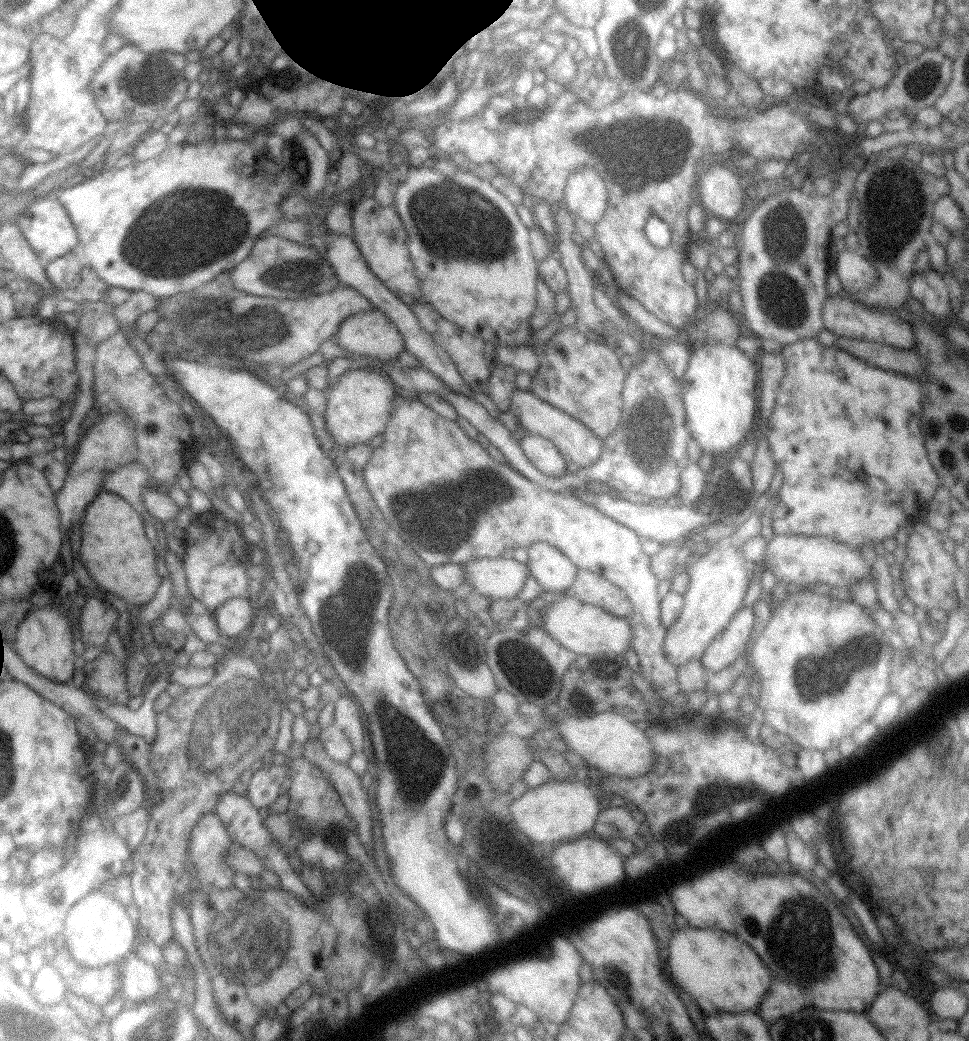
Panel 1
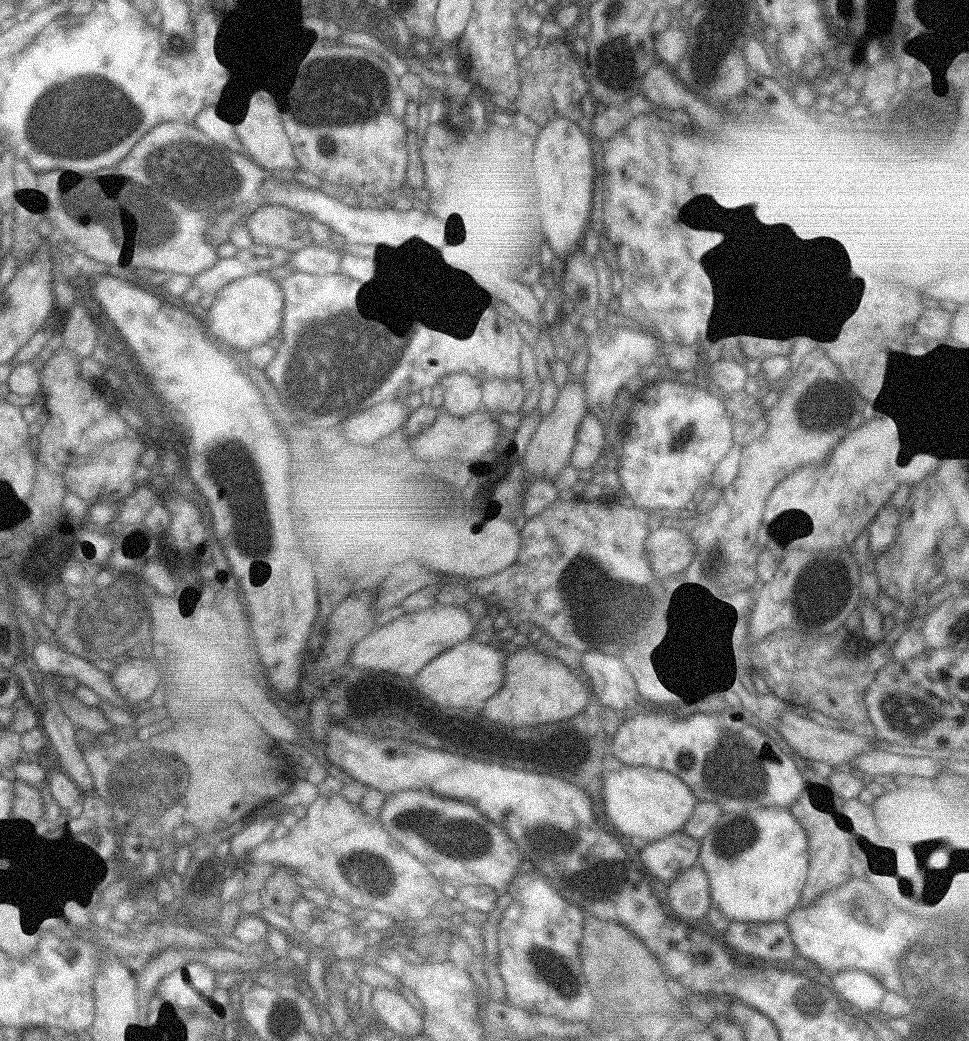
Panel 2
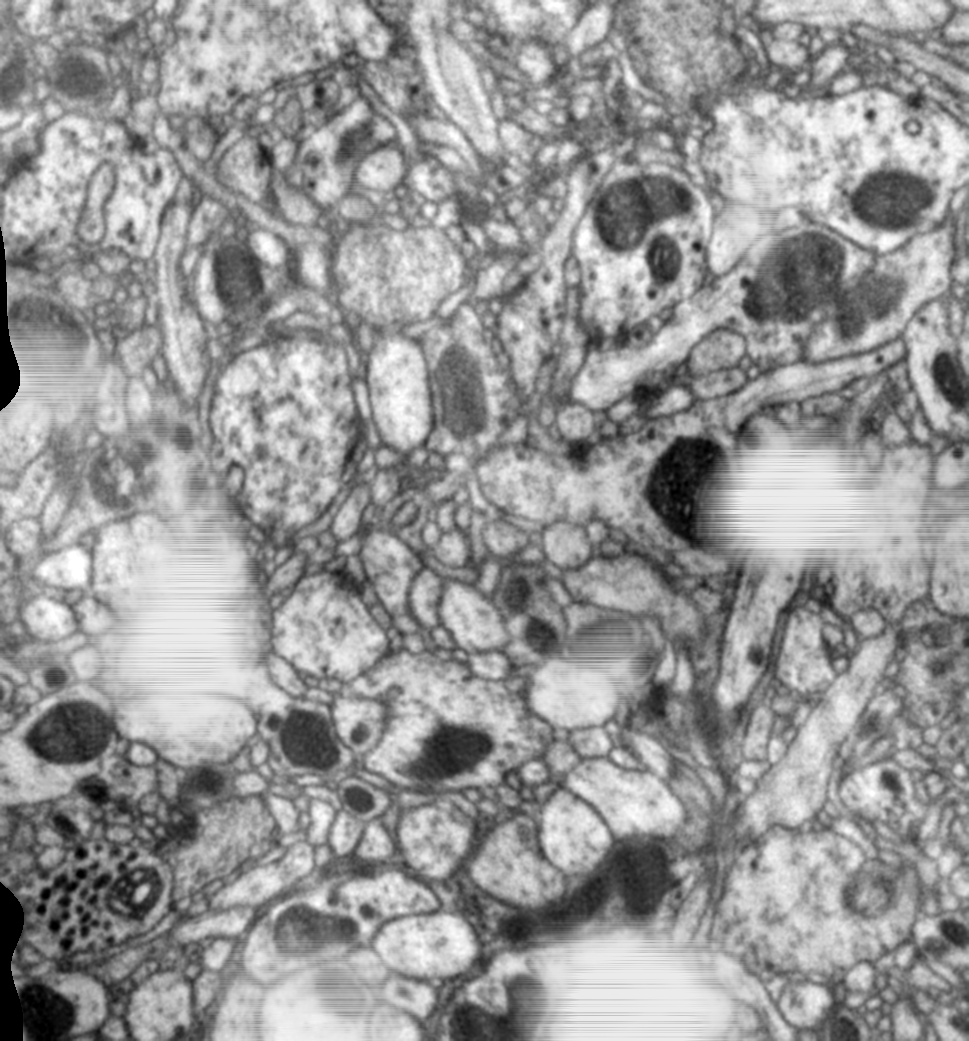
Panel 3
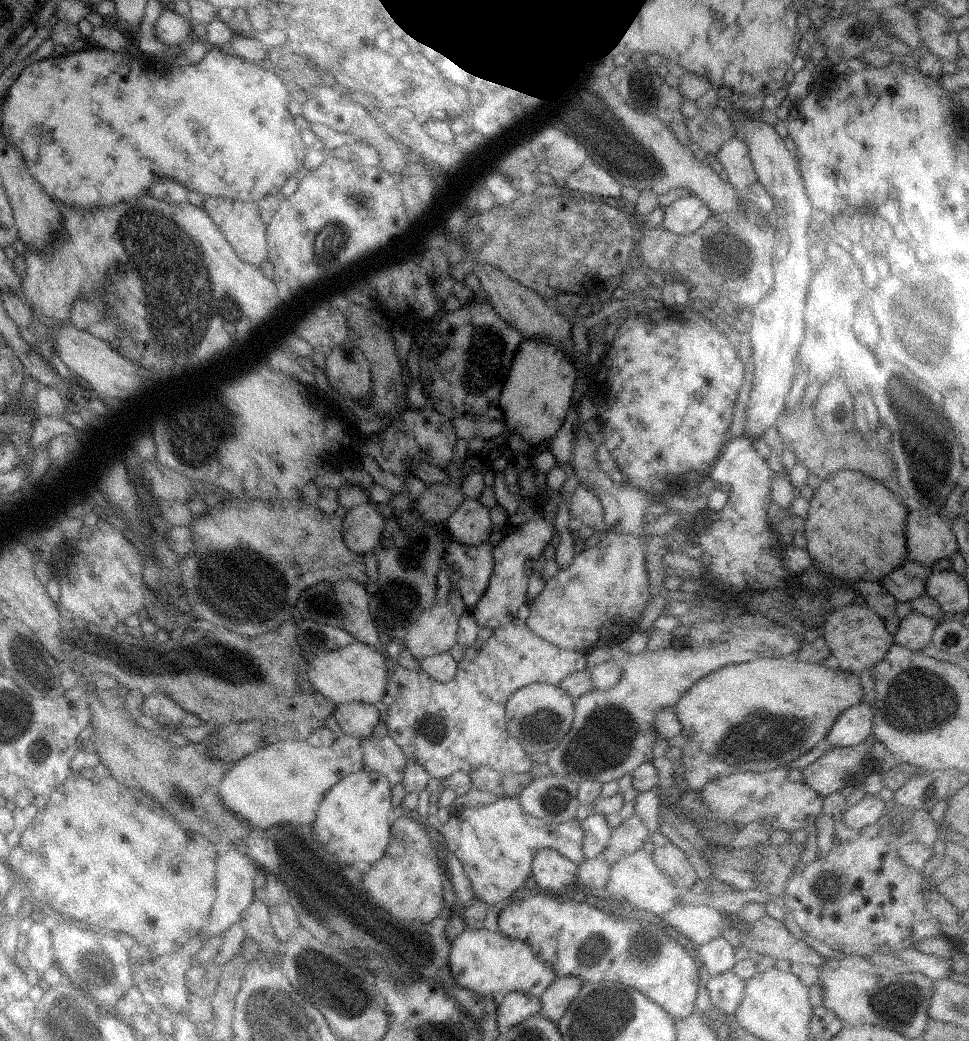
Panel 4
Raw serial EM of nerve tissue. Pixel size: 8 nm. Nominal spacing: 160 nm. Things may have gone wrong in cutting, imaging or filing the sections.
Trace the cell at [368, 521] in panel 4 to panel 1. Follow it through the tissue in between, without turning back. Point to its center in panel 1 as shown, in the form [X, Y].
[553, 571]

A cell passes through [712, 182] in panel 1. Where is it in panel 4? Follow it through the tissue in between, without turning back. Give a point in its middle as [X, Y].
[554, 147]

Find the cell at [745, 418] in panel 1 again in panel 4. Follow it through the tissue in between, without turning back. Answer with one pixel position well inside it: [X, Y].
[540, 391]

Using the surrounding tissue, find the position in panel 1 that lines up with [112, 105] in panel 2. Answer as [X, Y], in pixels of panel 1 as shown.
[220, 216]

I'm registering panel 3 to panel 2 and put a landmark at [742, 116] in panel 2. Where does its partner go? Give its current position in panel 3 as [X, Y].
[202, 317]

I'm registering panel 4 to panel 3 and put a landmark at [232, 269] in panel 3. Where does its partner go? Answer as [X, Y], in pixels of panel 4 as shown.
[731, 232]

